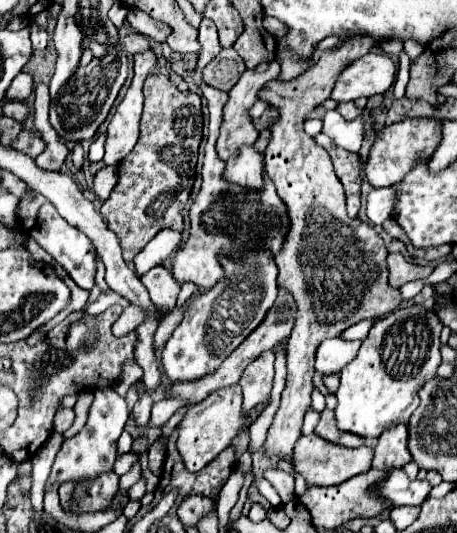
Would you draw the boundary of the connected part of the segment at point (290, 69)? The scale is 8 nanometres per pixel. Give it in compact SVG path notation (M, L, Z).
M281 50L277 54L277 60L281 65L281 73L278 77L279 81L289 81L304 71L306 71L312 65L312 59L308 60L298 60L292 58L289 50Z

